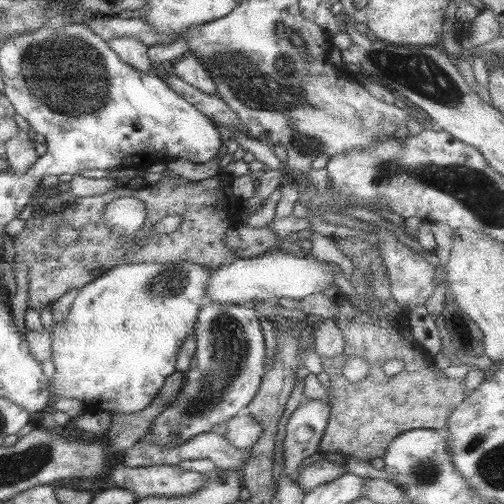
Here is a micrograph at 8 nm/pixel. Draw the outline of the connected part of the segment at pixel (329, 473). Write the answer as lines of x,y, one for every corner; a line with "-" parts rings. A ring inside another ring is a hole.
321,458
319,461
311,463
299,470
295,483
303,492
318,487
320,484
331,482
334,478
346,472
343,463
336,463

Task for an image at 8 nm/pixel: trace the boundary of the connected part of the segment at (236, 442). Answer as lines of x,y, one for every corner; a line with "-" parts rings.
247,412
231,417
224,426
224,439
237,450
248,450
261,435
259,422
255,422

